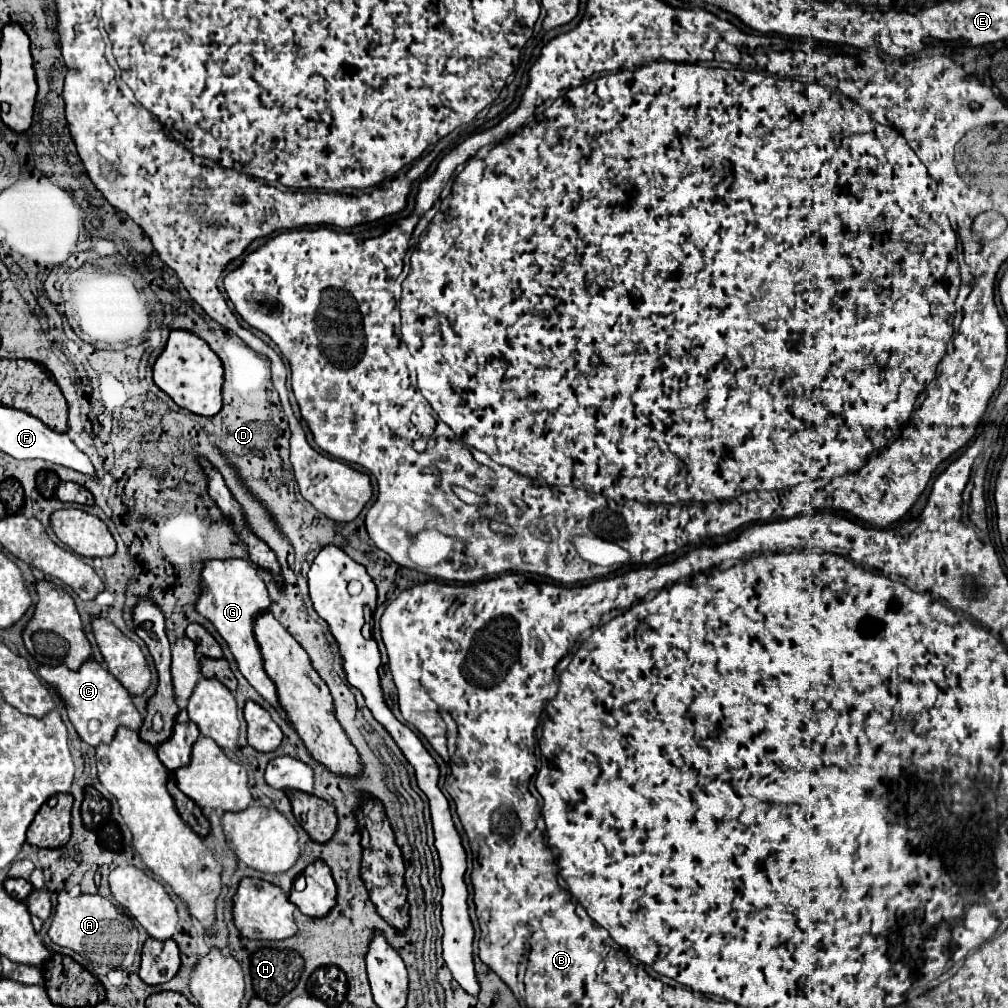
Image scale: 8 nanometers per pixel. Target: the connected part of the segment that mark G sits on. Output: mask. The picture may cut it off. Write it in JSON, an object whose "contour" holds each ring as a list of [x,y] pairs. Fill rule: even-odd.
{"contour":[[[209,559],[209,561],[203,563],[199,589],[201,589],[201,593],[199,593],[197,603],[195,603],[197,613],[201,613],[205,619],[209,619],[215,625],[219,635],[229,645],[229,651],[233,653],[243,677],[257,689],[257,693],[261,697],[265,697],[279,711],[279,715],[283,719],[287,719],[285,713],[279,709],[275,685],[271,683],[271,679],[267,677],[267,673],[263,669],[263,659],[261,659],[261,653],[259,653],[259,645],[255,647],[253,619],[261,611],[269,609],[269,605],[271,605],[265,583],[261,581],[257,569],[247,559],[223,559],[223,561],[221,559]]]}

